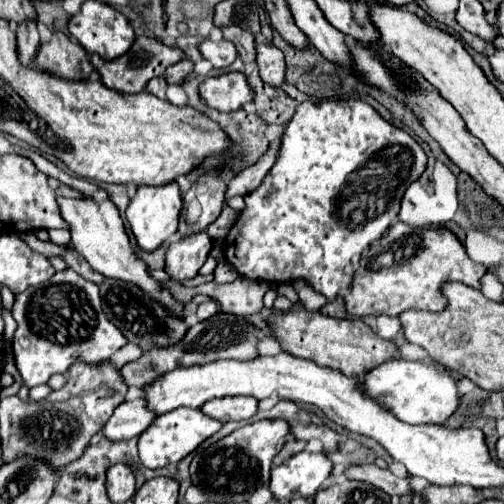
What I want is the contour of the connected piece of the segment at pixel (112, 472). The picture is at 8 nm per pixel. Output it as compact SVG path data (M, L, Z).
M112 465L108 469L108 479L106 479L106 491L108 499L112 503L126 503L134 497L136 493L136 479L134 473L128 465Z

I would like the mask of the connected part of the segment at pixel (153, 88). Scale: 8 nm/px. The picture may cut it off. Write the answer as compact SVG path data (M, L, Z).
M156 77L156 79L152 79L150 83L148 83L148 87L146 87L146 91L148 93L152 93L152 95L156 95L158 99L166 99L166 81L164 81L164 77Z

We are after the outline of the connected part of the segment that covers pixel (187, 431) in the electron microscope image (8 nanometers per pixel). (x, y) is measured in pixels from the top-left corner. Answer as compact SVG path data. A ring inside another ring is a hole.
M176 409L168 411L164 415L158 415L148 429L142 431L138 439L138 453L140 453L140 463L148 469L160 469L166 467L172 461L184 459L188 453L192 453L204 439L214 435L222 423L216 423L216 419L204 415L200 409Z

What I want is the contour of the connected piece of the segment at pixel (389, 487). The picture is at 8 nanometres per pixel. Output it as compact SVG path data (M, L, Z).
M376 463L370 465L350 465L344 469L346 479L350 481L364 481L368 485L374 485L382 489L388 495L404 495L412 493L410 479L400 479L390 473L390 469L380 469Z

